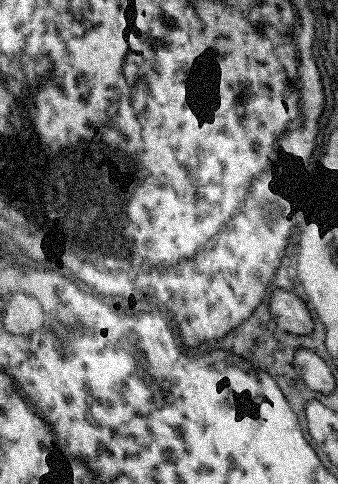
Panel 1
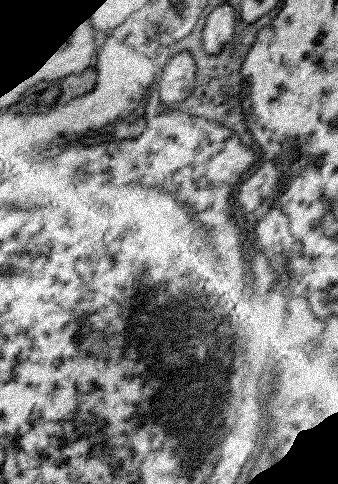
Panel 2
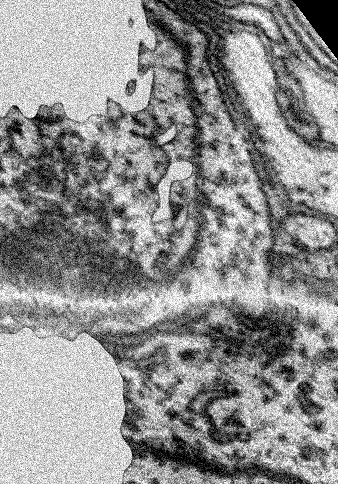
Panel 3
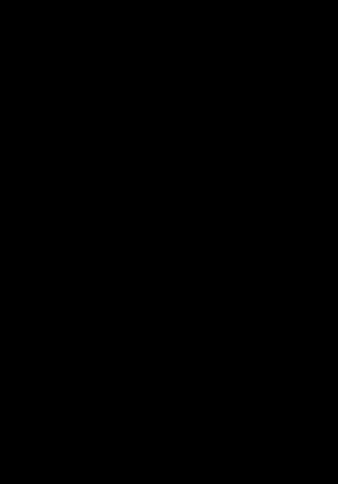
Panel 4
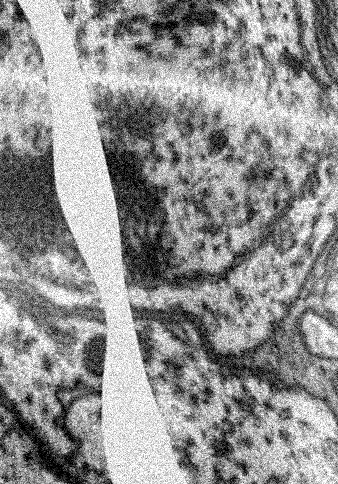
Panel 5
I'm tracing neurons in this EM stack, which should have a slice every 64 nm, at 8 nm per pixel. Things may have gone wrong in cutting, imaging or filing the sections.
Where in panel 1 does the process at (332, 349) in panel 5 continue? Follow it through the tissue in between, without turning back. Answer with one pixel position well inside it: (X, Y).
(289, 312)

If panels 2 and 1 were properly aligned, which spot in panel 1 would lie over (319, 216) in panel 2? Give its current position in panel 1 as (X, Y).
(104, 379)

